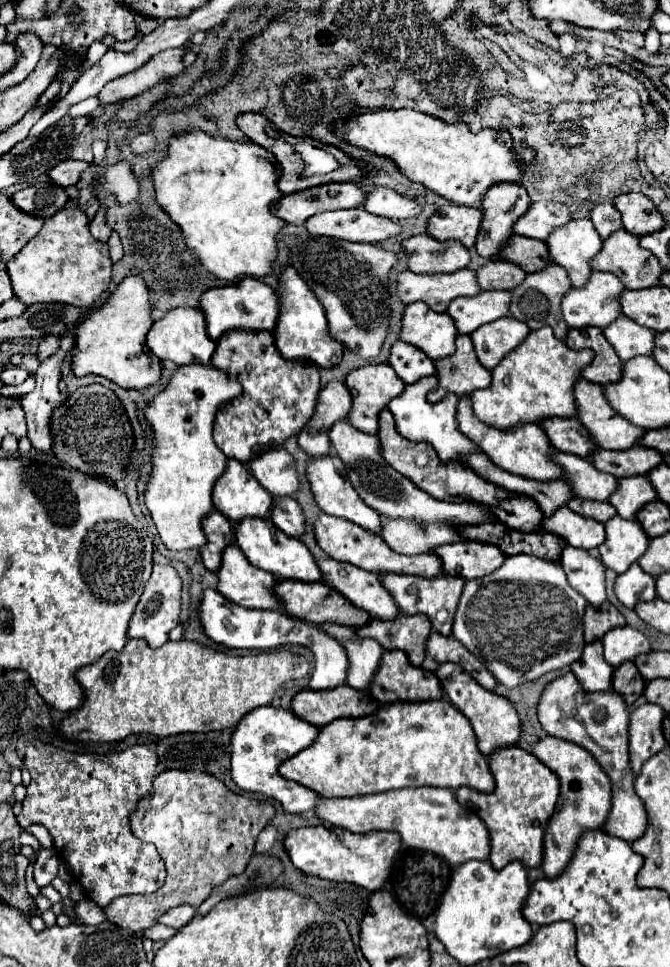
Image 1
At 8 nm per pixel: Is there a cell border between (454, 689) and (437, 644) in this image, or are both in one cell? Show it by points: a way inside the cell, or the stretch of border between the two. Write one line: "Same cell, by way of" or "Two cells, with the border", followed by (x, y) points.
Two cells, with the border (439, 664), (443, 662), (455, 663), (461, 666), (463, 670), (466, 670), (466, 673), (481, 686), (484, 686), (487, 690), (495, 691)

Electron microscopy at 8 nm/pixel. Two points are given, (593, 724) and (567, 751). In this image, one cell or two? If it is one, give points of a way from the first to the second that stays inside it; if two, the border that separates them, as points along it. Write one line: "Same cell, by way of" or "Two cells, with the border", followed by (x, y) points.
Two cells, with the border (546, 735), (556, 736), (561, 740), (568, 740), (582, 746), (595, 757), (603, 772), (607, 774), (611, 781), (611, 809), (605, 822)

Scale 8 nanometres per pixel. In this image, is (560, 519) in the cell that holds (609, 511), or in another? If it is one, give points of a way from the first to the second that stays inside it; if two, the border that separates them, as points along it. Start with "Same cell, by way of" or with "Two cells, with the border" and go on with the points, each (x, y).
Two cells, with the border (565, 505), (569, 510), (573, 510), (573, 512), (581, 514), (581, 516), (593, 518), (593, 520), (602, 522), (604, 525)

